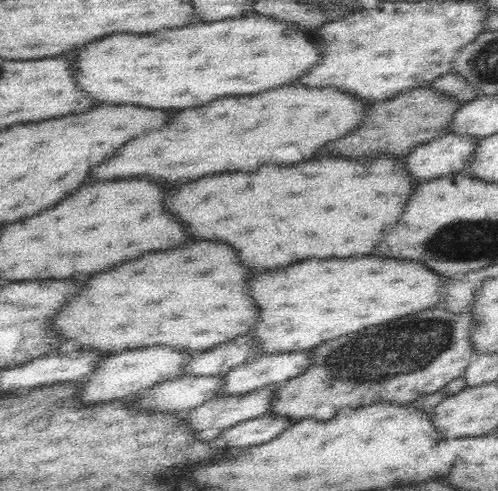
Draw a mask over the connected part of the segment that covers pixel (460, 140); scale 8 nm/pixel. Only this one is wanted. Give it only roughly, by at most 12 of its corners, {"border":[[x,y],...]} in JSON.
{"border":[[448,133],[410,150],[420,182],[464,173],[478,148]]}

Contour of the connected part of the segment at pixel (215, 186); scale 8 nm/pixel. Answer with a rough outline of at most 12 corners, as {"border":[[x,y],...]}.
{"border":[[402,160],[206,176],[168,198],[246,266],[370,254]]}

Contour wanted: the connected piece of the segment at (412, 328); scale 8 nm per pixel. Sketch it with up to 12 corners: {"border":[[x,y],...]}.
{"border":[[424,310],[312,348],[270,413],[410,404],[479,356],[470,312]]}

